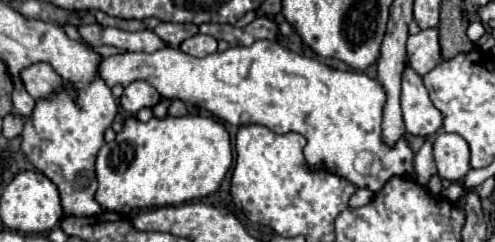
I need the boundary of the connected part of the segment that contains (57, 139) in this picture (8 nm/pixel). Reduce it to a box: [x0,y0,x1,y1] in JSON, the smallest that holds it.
[21,80,117,216]

